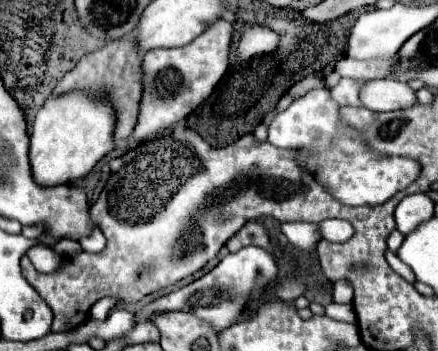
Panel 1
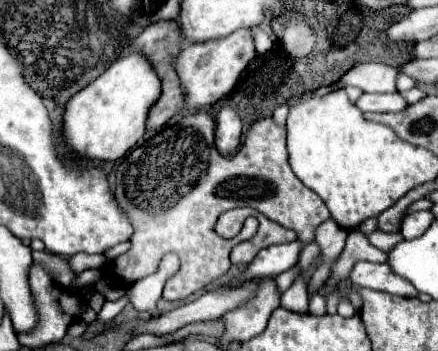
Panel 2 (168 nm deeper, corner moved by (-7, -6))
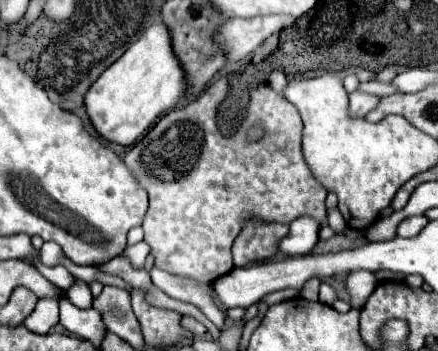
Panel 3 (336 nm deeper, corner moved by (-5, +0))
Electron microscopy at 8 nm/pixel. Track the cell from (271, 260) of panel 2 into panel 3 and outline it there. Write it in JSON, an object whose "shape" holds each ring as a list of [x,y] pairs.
{"shape":[[[298,218],[290,224],[288,236],[278,244],[278,252],[284,256],[306,256],[318,242],[318,222],[312,218]]]}

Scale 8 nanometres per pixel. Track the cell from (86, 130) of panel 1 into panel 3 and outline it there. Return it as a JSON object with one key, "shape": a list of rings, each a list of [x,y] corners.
{"shape":[[[158,22],[144,29],[124,56],[98,76],[84,96],[84,108],[98,136],[120,146],[132,146],[160,114],[168,112],[182,100],[182,92],[182,68],[170,48],[166,26]]]}

